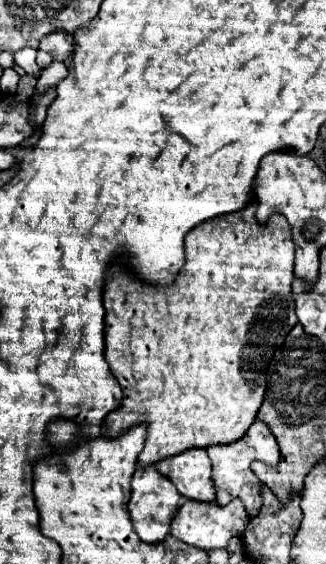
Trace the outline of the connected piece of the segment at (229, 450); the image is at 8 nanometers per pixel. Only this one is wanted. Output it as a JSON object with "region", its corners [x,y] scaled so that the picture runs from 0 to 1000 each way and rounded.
{"region":[[[785,745],[761,759],[755,773],[742,773],[742,780],[724,780],[724,787],[650,787],[638,794],[638,809],[650,816],[650,840],[656,840],[650,848],[656,848],[663,869],[699,869],[699,872],[724,876],[730,851],[755,848],[767,840],[767,819],[810,816],[822,826],[840,826],[859,812],[859,794],[853,794],[853,784],[840,780],[840,770],[828,766],[828,759],[816,759],[816,752]]]}

